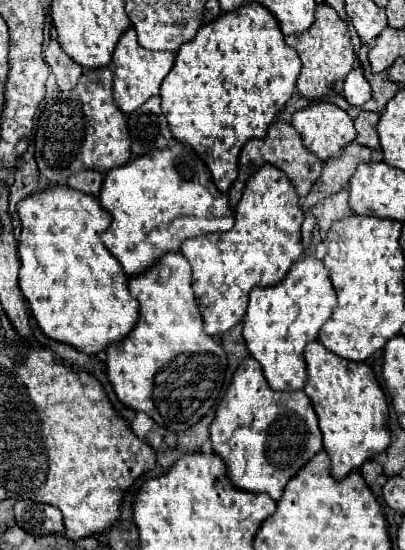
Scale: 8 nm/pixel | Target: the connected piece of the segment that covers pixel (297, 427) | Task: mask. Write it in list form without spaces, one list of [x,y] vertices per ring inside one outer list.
[[[252,356],[238,366],[216,410],[216,418],[210,426],[210,440],[212,450],[226,462],[228,478],[236,488],[268,494],[276,502],[282,498],[288,480],[322,450],[322,432],[310,398],[302,390],[296,394],[272,390],[262,374],[262,366]]]

